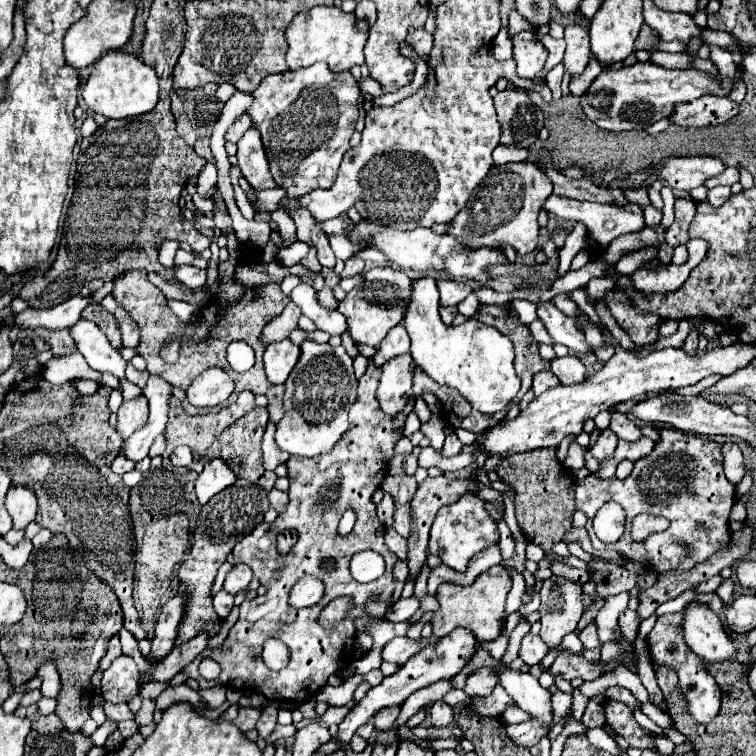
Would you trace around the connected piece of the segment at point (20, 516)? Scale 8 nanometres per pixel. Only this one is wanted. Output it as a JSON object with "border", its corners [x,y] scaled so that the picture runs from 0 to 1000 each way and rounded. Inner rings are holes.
{"border":[[[37,643],[13,646],[8,653],[8,669],[13,669],[19,701],[34,698],[48,683],[48,656]]]}

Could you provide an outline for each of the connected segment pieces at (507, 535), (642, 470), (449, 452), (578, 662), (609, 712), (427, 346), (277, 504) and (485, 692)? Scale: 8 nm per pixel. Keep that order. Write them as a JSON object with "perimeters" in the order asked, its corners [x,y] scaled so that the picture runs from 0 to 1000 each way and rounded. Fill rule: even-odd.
{"perimeters":[[[[664,672],[664,688],[659,690],[659,704],[661,704],[661,733],[664,733],[664,741],[675,741],[683,730],[680,730],[680,712],[677,712],[677,704],[667,688],[667,672]]],[[[870,569],[873,582],[865,595],[839,611],[839,622],[831,632],[817,635],[794,635],[786,627],[765,635],[762,640],[762,675],[778,683],[775,701],[780,706],[786,728],[815,728],[831,741],[852,743],[860,757],[876,762],[876,749],[881,746],[878,720],[873,712],[860,706],[852,717],[839,717],[833,712],[833,690],[841,680],[868,680],[886,688],[884,701],[884,757],[889,754],[913,754],[923,743],[934,743],[944,730],[955,728],[966,720],[968,704],[963,698],[963,683],[974,664],[974,643],[960,632],[955,616],[955,587],[939,579],[910,579],[910,574],[899,574],[899,569]],[[802,664],[817,664],[828,677],[828,704],[817,717],[802,720],[788,712],[783,701],[783,685],[788,675]],[[931,690],[931,698],[923,701],[921,693]],[[905,720],[910,720],[918,733],[905,735]],[[907,751],[907,754],[905,754]]],[[[595,574],[595,577],[590,577],[585,601],[587,601],[587,603],[603,603],[603,601],[611,598],[611,593],[614,593],[614,587],[606,582],[606,577],[603,577],[603,574]]],[[[741,862],[738,870],[733,873],[733,878],[725,884],[725,889],[733,897],[746,897],[746,899],[757,899],[757,897],[770,897],[770,899],[786,899],[796,892],[796,876],[778,876],[772,868],[757,865],[757,862]]],[[[804,926],[804,929],[799,931],[799,944],[802,944],[802,955],[804,955],[804,958],[815,966],[815,971],[823,974],[833,987],[841,987],[841,989],[865,987],[862,979],[854,979],[854,968],[841,958],[833,934],[828,934],[828,931],[823,931],[823,929]]],[[[574,362],[548,370],[545,397],[532,429],[545,450],[542,468],[550,479],[550,489],[558,489],[579,508],[603,513],[611,524],[619,524],[622,534],[636,546],[652,548],[669,540],[688,516],[688,500],[677,484],[680,458],[675,447],[627,421],[608,431],[593,431],[585,426],[579,410],[582,392]]],[[[361,646],[354,652],[354,660],[357,669],[362,672],[368,679],[374,677],[382,664],[381,652],[365,646]]],[[[635,884],[635,886],[630,886],[630,889],[624,889],[624,892],[619,894],[616,907],[614,907],[614,915],[616,915],[622,923],[646,921],[651,917],[657,903],[656,890],[651,885]]]]}

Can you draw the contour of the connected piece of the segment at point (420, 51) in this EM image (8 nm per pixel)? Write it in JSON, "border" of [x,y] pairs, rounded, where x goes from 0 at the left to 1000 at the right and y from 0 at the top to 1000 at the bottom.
{"border":[[[542,40],[537,53],[540,61],[545,61],[545,66],[553,71],[553,77],[558,82],[566,82],[566,71],[571,69],[571,45],[566,45],[563,40]]]}

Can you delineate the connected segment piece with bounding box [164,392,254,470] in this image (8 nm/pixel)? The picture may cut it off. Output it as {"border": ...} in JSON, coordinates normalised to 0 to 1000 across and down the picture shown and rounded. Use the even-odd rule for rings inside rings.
{"border":[[[320,519],[315,524],[312,532],[307,532],[304,537],[294,540],[291,545],[280,545],[280,548],[267,548],[267,550],[249,550],[243,548],[241,537],[238,537],[238,529],[228,526],[228,534],[225,534],[225,545],[222,545],[222,563],[220,563],[220,582],[222,582],[222,590],[220,590],[220,598],[217,598],[217,619],[225,622],[228,619],[228,611],[225,611],[225,601],[233,590],[238,587],[246,587],[251,590],[254,595],[254,603],[262,608],[272,601],[275,590],[286,582],[286,574],[294,574],[302,563],[307,563],[307,558],[312,558],[312,553],[320,553],[323,548],[328,548],[331,542],[336,540],[336,521],[333,519]]]}

